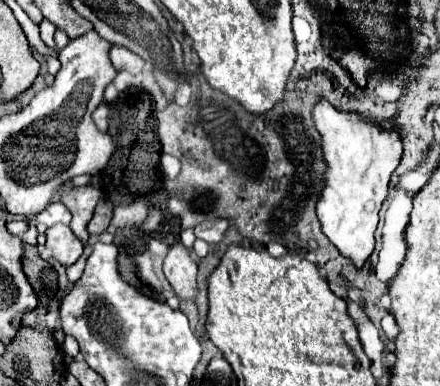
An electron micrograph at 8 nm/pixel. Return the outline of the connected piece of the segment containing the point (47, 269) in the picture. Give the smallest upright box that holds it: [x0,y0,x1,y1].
[21,244,57,314]

